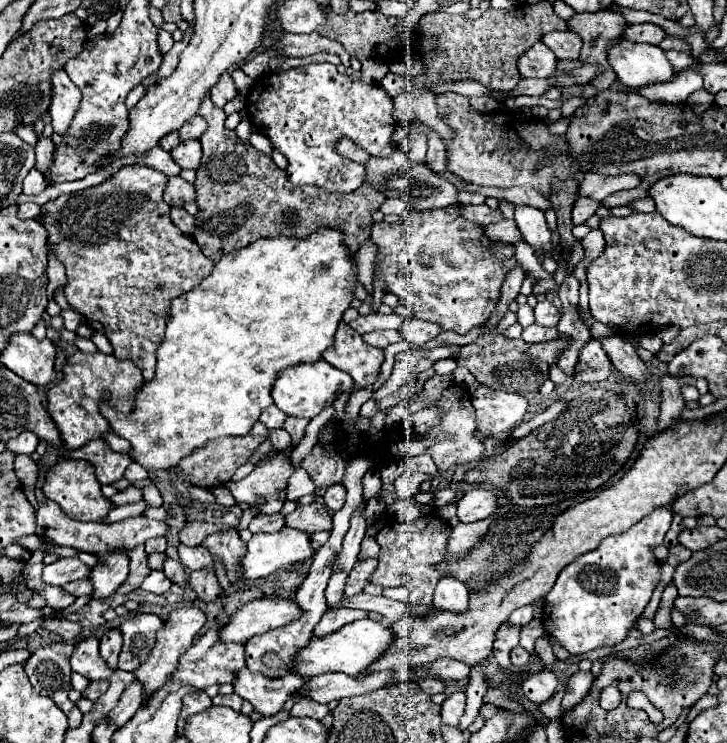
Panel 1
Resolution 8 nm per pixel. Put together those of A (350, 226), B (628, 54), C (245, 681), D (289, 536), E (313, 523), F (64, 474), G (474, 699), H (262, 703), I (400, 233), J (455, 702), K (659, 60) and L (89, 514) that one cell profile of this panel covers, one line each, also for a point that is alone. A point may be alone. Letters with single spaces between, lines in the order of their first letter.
A
B K
C H
D
E
F L
G
I
J

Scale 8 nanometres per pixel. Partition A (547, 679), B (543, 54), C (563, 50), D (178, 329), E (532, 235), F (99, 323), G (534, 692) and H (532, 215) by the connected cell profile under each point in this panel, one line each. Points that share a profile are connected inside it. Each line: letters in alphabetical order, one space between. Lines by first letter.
A G
B
C
D
E H
F

